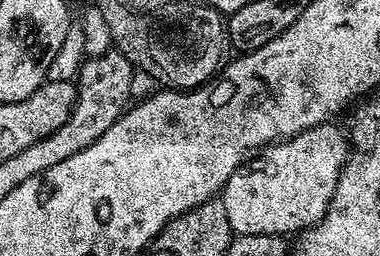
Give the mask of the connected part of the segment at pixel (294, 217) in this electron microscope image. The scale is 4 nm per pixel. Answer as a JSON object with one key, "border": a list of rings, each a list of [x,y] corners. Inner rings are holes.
{"border":[[[317,124],[290,140],[267,144],[234,170],[219,193],[221,209],[227,214],[229,229],[234,234],[285,236],[289,232],[300,233],[321,221],[351,151],[346,133],[335,125]]]}

